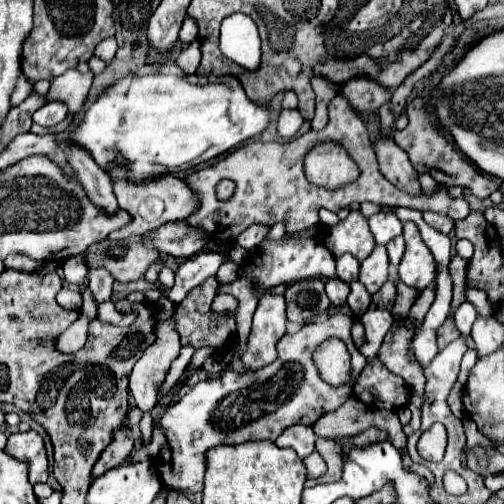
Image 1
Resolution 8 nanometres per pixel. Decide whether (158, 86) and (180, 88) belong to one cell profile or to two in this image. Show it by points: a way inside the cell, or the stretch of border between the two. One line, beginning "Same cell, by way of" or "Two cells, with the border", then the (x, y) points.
Same cell, by way of (169, 86)

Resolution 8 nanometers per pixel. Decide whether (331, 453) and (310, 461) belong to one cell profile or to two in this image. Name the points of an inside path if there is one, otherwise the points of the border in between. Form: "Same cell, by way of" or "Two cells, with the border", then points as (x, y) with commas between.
Two cells, with the border (307, 478), (319, 479), (327, 471), (327, 465), (324, 459), (316, 451)

